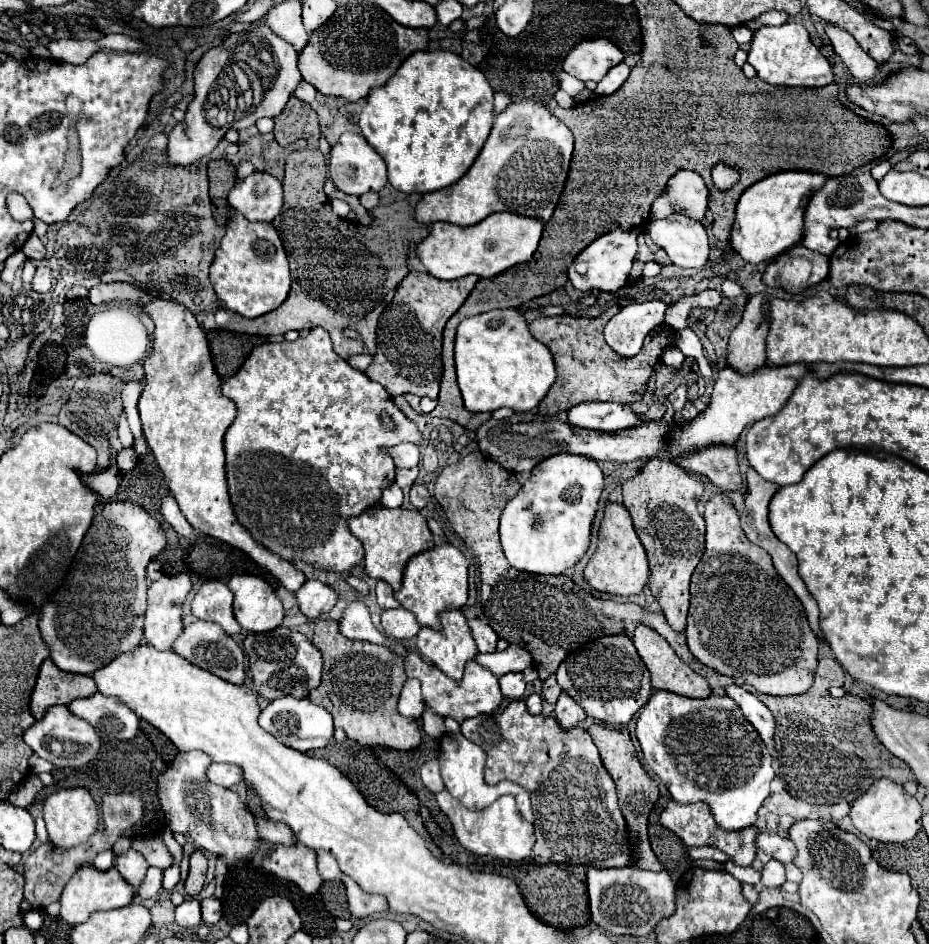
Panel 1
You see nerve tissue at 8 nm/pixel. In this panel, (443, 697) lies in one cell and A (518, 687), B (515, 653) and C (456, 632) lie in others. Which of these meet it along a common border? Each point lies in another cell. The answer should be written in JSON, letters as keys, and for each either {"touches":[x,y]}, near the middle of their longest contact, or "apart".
{"A":{"touches":[499,687]},"B":{"touches":[486,668]},"C":{"touches":[440,669]}}

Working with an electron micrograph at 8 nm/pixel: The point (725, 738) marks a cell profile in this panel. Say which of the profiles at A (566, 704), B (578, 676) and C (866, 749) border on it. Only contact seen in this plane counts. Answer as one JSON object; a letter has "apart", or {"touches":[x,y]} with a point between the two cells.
{"A":"apart","B":{"touches":[646,701]},"C":{"touches":[775,765]}}

